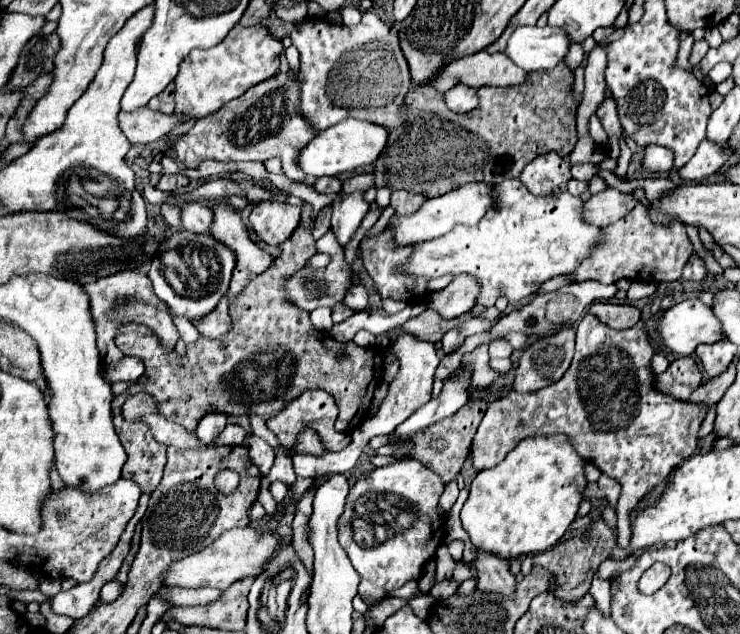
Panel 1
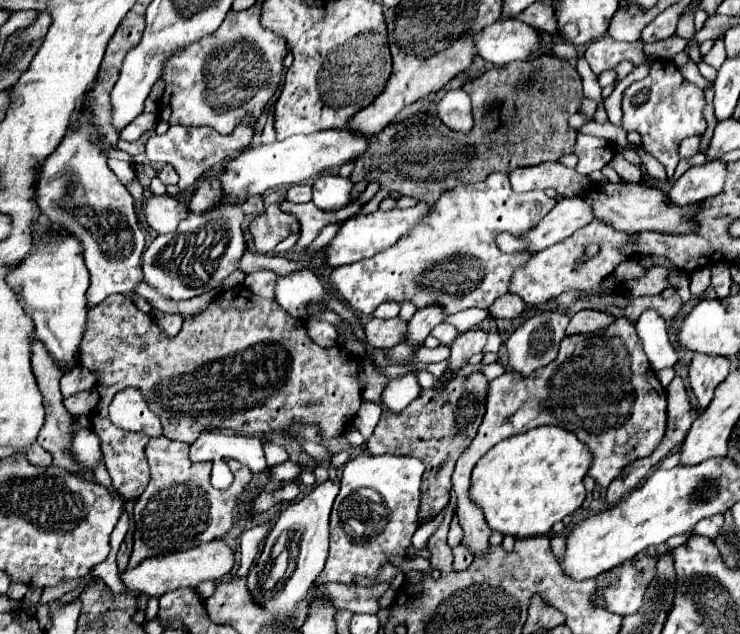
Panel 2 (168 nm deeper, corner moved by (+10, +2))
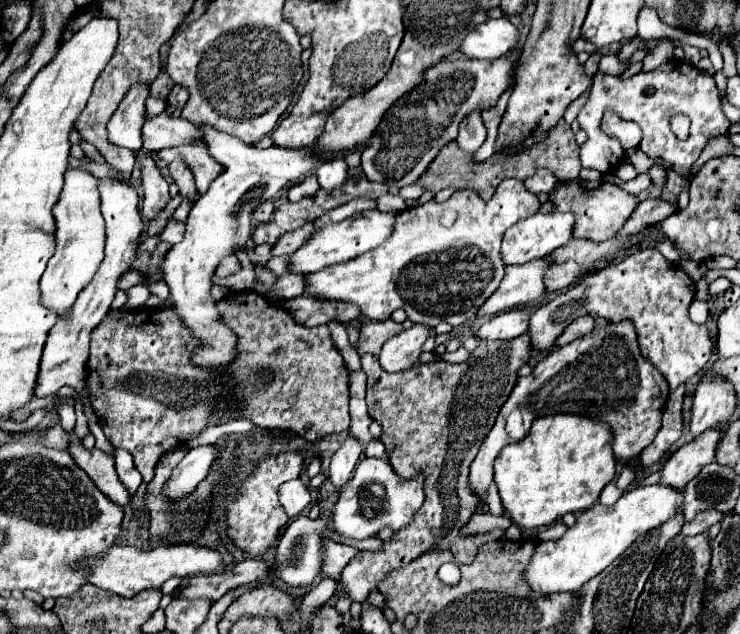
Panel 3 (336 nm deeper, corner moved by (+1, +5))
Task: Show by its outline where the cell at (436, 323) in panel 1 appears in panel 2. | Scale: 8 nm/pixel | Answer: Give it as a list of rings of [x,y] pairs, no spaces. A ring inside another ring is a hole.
[[[372,318],[364,330],[366,330],[366,342],[374,348],[392,348],[398,342],[404,340],[408,324],[400,318],[390,318],[390,320],[378,320]]]

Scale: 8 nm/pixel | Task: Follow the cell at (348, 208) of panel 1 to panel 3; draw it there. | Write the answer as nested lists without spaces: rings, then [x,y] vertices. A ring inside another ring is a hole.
[[[341,155],[333,157],[333,159],[327,159],[323,161],[319,167],[317,167],[317,179],[319,179],[319,185],[321,189],[325,191],[333,191],[337,187],[343,187],[345,181],[347,181],[349,173],[347,173],[347,163]]]

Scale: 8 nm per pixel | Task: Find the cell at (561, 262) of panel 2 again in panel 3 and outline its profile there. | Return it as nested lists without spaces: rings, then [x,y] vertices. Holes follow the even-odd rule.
[[[541,257],[533,259],[523,265],[509,265],[505,267],[505,279],[499,285],[499,289],[485,301],[481,315],[495,315],[505,309],[513,309],[525,303],[531,303],[547,293],[545,289],[545,273],[553,267],[553,257]]]

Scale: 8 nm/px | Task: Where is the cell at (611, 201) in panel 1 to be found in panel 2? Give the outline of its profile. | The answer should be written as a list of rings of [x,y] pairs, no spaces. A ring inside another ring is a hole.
[[[562,198],[552,208],[552,212],[544,216],[530,232],[522,236],[500,234],[496,238],[496,244],[506,254],[514,252],[536,254],[572,236],[578,228],[586,226],[588,222],[592,222],[592,210],[588,210],[588,204],[582,198]]]

